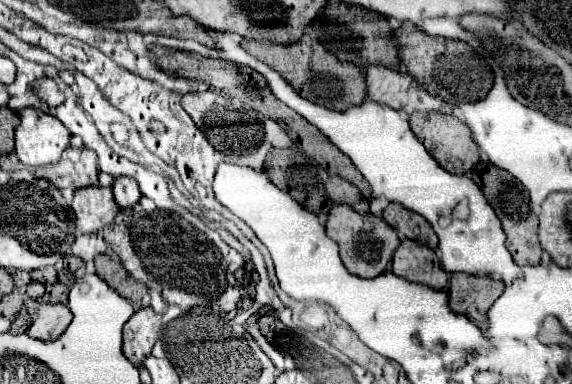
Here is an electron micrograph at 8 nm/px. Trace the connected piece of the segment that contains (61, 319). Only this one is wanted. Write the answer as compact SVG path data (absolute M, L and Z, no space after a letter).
M40 303L36 317L32 319L26 335L42 341L50 341L62 335L62 331L72 321L72 313L62 303Z

